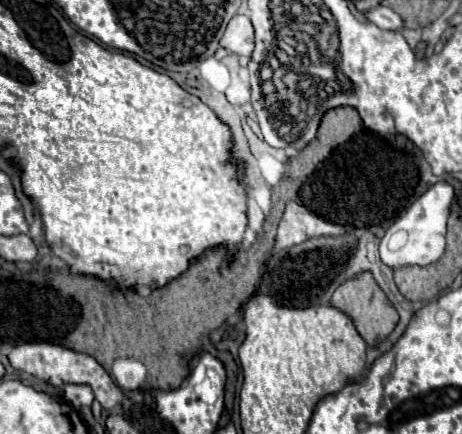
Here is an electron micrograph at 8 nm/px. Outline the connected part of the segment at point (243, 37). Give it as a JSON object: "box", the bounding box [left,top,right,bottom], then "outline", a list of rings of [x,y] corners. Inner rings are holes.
{"box":[220,14,254,56],"outline":[[[236,14],[230,20],[230,24],[220,40],[220,46],[224,46],[228,52],[234,52],[240,56],[252,54],[252,50],[254,50],[254,26],[246,14]]]}

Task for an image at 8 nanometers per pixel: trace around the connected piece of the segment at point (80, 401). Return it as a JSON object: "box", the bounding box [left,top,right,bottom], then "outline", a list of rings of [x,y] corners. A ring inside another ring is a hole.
{"box":[64,384,94,408],"outline":[[[68,384],[68,386],[64,386],[64,400],[68,404],[72,404],[74,408],[80,408],[80,406],[90,406],[92,400],[94,400],[94,396],[92,396],[90,386]]]}

